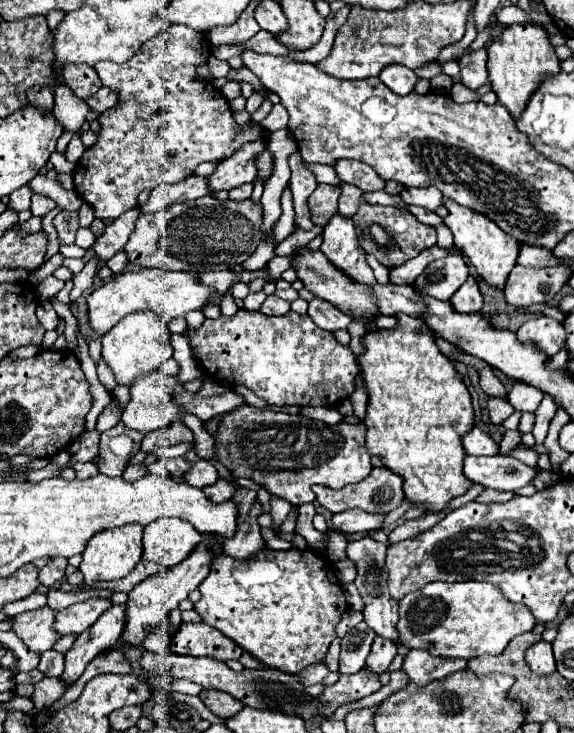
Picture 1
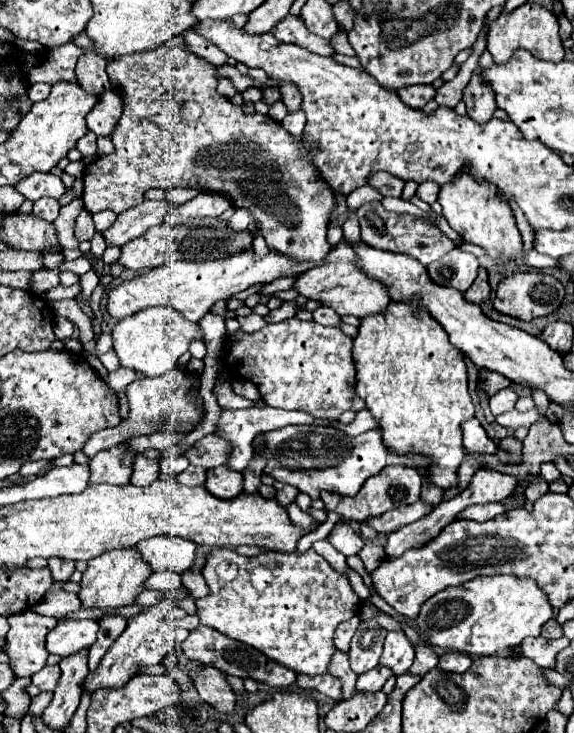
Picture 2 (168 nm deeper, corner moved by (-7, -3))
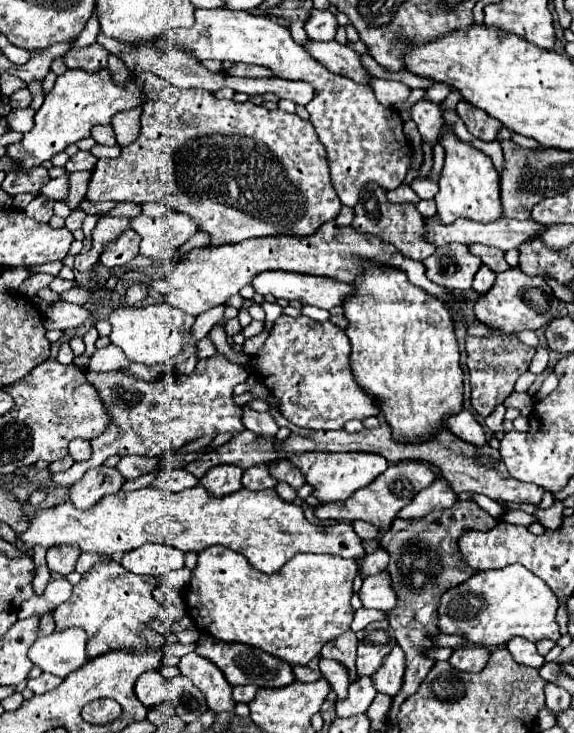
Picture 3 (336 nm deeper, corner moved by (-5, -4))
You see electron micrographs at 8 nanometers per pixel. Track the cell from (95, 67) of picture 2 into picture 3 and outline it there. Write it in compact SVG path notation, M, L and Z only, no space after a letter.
M99 43L87 45L83 49L71 49L63 55L65 65L69 69L81 69L87 73L97 73L107 67L107 49L101 47Z

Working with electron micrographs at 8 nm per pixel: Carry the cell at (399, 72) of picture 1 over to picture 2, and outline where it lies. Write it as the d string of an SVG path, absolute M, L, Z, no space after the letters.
M407 86L403 90L397 90L397 96L403 100L405 106L413 110L421 110L431 98L435 98L433 86Z

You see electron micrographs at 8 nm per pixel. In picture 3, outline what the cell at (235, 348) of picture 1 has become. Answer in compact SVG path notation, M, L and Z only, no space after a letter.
M281 315L265 345L255 355L255 375L279 399L281 413L297 427L343 429L351 419L379 415L379 409L355 381L349 367L351 345L347 335L331 321L313 321L305 315Z

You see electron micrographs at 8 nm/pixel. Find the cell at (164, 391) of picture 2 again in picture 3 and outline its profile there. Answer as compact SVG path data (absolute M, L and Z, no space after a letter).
M73 439L71 443L69 443L69 455L75 459L75 461L87 461L89 457L91 457L91 449L93 447L89 447L89 443L91 441L87 441L87 439Z

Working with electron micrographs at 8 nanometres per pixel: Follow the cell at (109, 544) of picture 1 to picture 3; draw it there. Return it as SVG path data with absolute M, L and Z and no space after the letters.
M115 559L99 561L73 587L73 595L53 611L57 629L65 627L85 629L89 635L87 643L89 657L97 657L113 649L143 651L147 647L161 647L165 643L163 635L153 633L145 627L145 621L151 621L161 613L161 605L151 595L155 587L157 587L155 577L135 575L125 567L121 567L121 563Z

